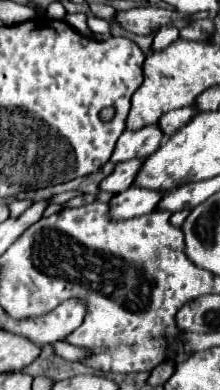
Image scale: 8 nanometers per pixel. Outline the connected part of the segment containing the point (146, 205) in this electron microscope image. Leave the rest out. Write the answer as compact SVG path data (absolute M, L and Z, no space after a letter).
M131 186L129 190L115 194L109 200L109 218L111 220L129 220L141 214L149 214L157 208L157 200L161 200L161 192L149 192L145 188Z

